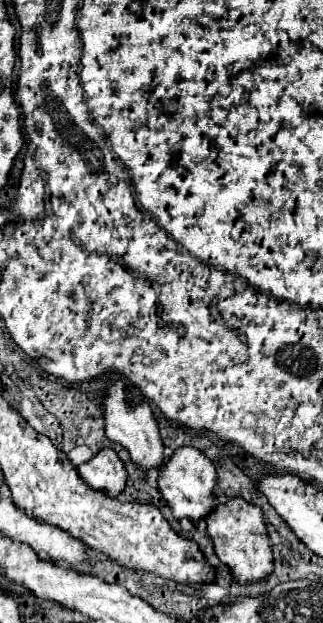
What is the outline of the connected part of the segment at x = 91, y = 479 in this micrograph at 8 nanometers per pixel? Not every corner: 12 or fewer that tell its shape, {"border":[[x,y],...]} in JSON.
{"border":[[110,448],[100,450],[78,474],[90,488],[116,498],[126,468]]}

